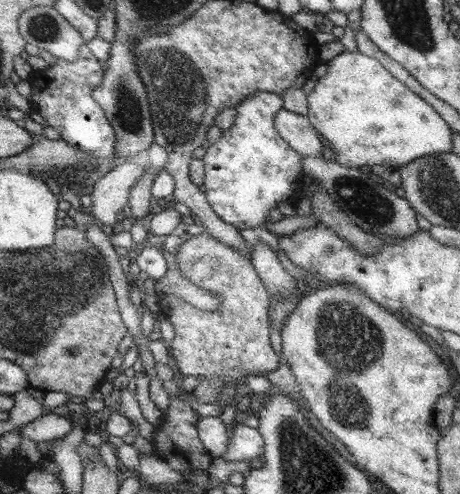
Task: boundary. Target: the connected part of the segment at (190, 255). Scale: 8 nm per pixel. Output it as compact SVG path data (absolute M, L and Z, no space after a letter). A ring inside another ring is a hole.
M200 231L197 235L189 238L178 248L177 260L180 268L180 274L188 278L192 284L198 288L204 288L212 292L218 300L220 307L216 311L201 311L194 305L184 304L182 299L176 296L159 296L160 302L157 306L162 314L168 316L175 330L174 339L167 342L169 354L176 360L176 366L182 373L182 376L202 376L205 384L200 384L193 391L188 392L202 404L218 404L218 400L233 399L233 396L241 388L240 383L246 376L252 374L265 376L279 367L280 361L278 355L272 350L270 344L270 296L266 294L264 282L260 282L259 274L254 272L250 260L240 251L234 250L228 243L222 243L208 232Z

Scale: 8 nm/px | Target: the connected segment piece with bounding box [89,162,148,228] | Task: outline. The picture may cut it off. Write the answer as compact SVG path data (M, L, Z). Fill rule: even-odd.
M124 162L115 167L107 175L102 175L101 180L96 184L92 193L93 205L89 212L99 221L99 223L114 228L116 223L122 218L122 210L130 200L130 189L136 185L136 181L146 173L147 166L136 163Z

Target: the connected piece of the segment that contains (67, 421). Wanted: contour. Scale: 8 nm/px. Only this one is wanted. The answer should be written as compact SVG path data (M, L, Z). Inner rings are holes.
M53 414L42 416L30 425L24 426L23 436L26 436L39 445L46 445L64 439L73 431L74 422L70 416Z

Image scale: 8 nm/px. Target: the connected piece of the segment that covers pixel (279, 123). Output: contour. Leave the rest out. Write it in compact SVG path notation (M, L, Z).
M282 108L277 114L276 126L282 138L302 156L323 156L326 142L306 116Z

